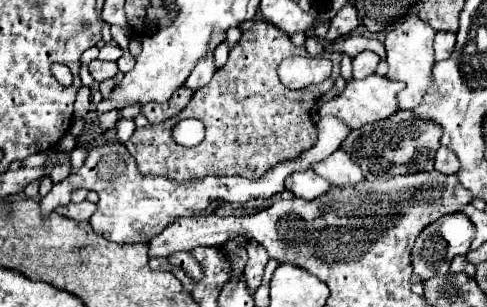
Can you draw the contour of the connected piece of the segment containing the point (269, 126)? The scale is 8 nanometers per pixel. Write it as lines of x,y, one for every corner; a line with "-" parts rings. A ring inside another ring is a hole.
256,21
254,29
242,33
240,43
230,51
226,65
214,73
212,81
206,87
198,89
192,95
190,103
176,117
170,117
158,125
148,125
148,127
136,129
134,135
126,141
126,149
136,159
140,173
162,175
162,177
172,179
176,183
202,179
208,175
240,175
240,177
248,177
248,179
258,179
274,163
284,161
288,157
294,157
294,155
302,153
304,149
312,147
312,143
316,141
316,125
312,123
308,111
314,107
318,97
322,97
334,85
334,81
336,81
334,77
340,75
340,61
342,61
344,53
342,51
340,53
328,53
328,51
322,53
324,57
328,57
334,63
334,69
332,69
334,75
330,79
326,79
320,85
308,85
300,91
290,91
288,87
284,87
280,83
278,65
284,61
284,57
292,57
296,53
306,55
306,49
292,45
288,35
278,31
274,25
270,25
266,21
-
188,117
200,119
206,127
206,139
196,147
182,147
182,145
174,143
174,139
170,135
172,127
180,119
188,119

